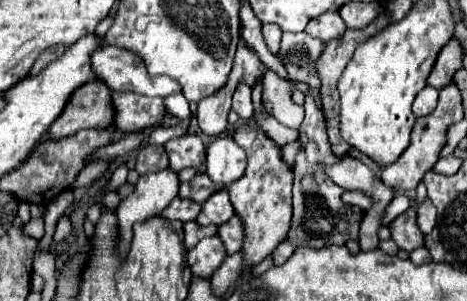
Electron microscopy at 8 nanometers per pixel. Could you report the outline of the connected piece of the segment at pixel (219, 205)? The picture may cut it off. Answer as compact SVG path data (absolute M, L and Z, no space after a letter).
M218 190L214 192L204 204L202 204L202 210L196 218L198 224L202 226L208 226L208 224L224 224L226 220L230 220L234 216L234 208L230 204L230 198L228 198L228 192L226 190Z

